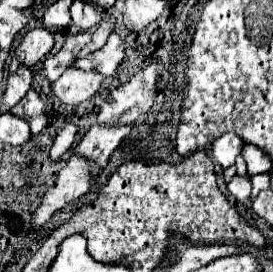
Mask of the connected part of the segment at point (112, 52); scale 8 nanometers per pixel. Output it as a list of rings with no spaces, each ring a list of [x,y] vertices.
[[[112,33],[102,49],[94,51],[92,55],[88,55],[84,59],[76,59],[74,65],[80,69],[92,69],[104,77],[110,77],[110,75],[114,75],[114,71],[118,69],[122,59],[124,59],[124,43],[118,33]]]

